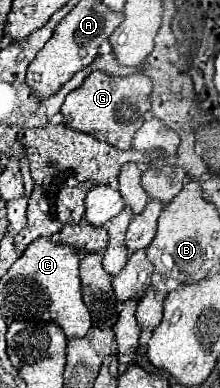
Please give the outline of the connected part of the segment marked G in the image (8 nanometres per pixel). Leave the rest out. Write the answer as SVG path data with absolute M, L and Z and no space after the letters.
M93 71L81 83L81 87L77 87L65 97L65 103L61 105L61 113L67 119L65 125L95 135L97 139L107 141L117 149L125 151L131 147L135 131L143 125L145 113L151 109L151 89L153 83L143 73L117 77L105 71Z

